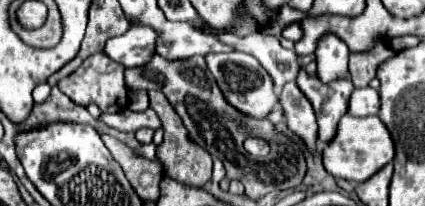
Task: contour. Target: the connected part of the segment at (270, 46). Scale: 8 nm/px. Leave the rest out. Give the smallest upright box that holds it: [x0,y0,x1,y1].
[222,33,300,95]

